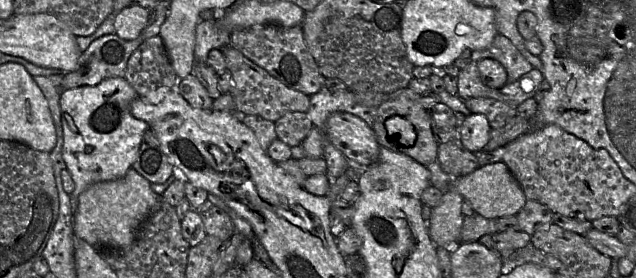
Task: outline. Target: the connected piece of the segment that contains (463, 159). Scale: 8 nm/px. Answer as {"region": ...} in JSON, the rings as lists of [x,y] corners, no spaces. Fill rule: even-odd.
{"region":[[[459,138],[439,143],[437,162],[453,177],[465,176],[479,168],[476,154],[467,150]]]}

